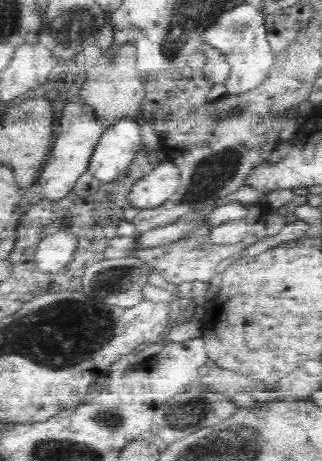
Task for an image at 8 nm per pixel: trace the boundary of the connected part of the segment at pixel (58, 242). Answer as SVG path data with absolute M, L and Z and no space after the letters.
M66 233L45 237L38 246L35 258L42 271L58 271L70 261L70 255L76 247L76 239Z

